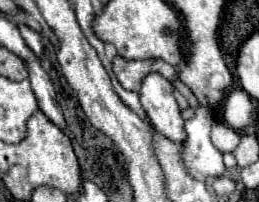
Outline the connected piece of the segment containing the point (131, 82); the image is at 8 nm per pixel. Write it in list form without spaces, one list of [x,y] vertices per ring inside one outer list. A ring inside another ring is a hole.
[[[116,56],[112,60],[112,70],[124,90],[138,92],[140,80],[144,80],[144,76],[152,72],[152,60],[124,60]]]

